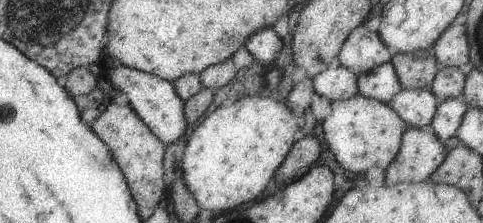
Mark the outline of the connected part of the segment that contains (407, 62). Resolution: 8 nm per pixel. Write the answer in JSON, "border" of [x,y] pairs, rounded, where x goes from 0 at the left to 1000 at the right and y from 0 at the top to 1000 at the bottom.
{"border":[[[894,206],[851,238],[812,242],[805,278],[832,399],[886,395],[913,305],[894,242]]]}

